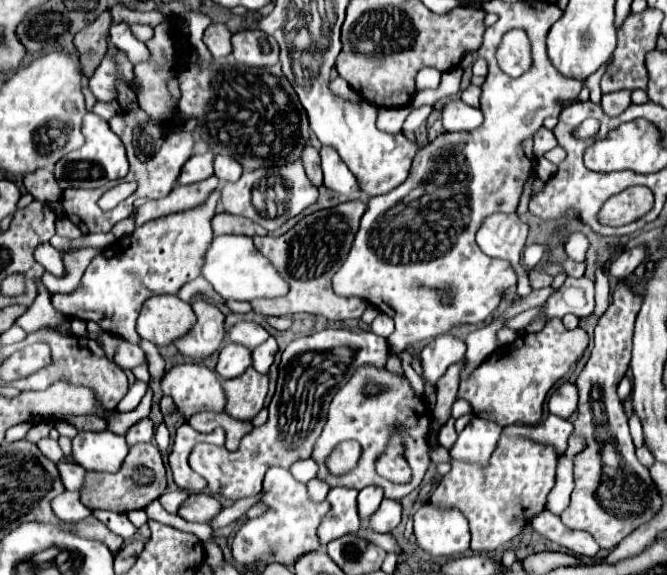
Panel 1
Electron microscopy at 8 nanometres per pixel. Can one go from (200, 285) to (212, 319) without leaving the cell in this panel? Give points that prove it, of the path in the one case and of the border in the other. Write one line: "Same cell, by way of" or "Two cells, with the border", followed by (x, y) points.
Two cells, with the border (191, 303), (195, 299), (202, 297), (223, 308)

